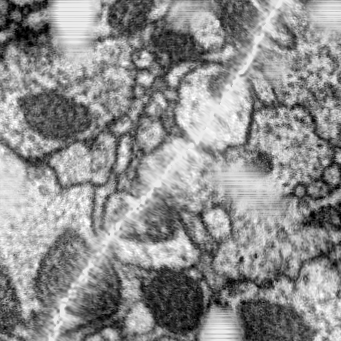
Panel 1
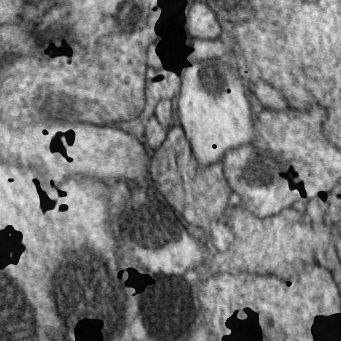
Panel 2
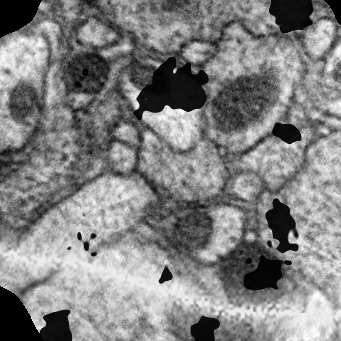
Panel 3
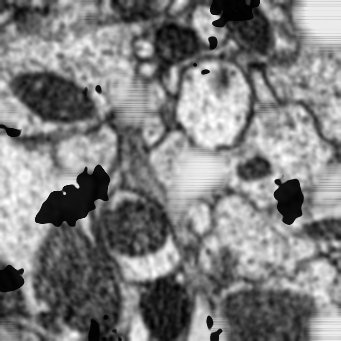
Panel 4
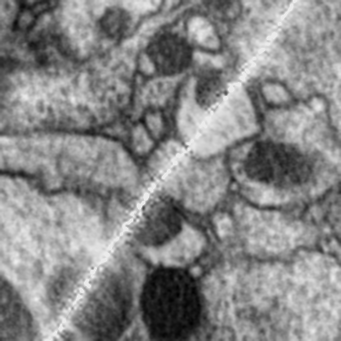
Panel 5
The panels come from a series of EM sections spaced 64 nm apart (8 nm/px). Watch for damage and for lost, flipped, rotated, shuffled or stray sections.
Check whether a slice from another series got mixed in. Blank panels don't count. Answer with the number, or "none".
none

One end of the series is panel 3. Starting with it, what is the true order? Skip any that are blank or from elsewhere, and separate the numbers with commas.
3, 5, 2, 1, 4

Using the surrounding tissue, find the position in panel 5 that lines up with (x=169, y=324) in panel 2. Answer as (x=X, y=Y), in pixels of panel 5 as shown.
(x=172, y=320)

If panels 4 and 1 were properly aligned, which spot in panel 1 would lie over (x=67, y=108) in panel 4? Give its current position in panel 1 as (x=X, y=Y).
(x=67, y=125)

